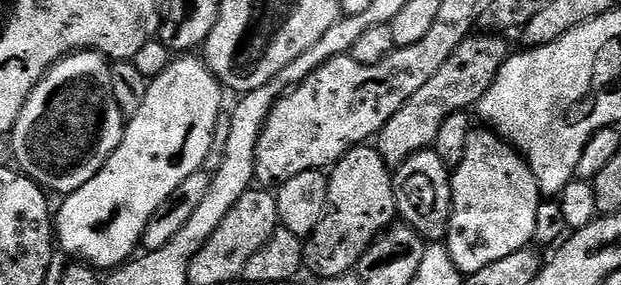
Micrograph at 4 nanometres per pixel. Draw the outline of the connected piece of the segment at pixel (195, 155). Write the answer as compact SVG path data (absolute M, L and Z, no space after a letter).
M186 53L181 57L175 58L169 62L167 67L163 69L154 78L149 80L149 87L144 96L143 104L140 109L136 109L136 113L129 116L128 122L125 124L122 132L122 140L120 145L112 153L112 157L108 157L106 164L100 169L100 173L96 173L96 177L92 177L92 181L88 181L88 185L80 185L80 189L76 189L71 195L65 196L61 200L62 203L56 207L56 243L62 251L71 260L79 263L85 263L95 269L117 269L127 262L139 250L142 242L142 234L146 228L146 222L156 213L156 209L160 209L160 205L164 205L164 201L168 201L168 197L172 197L172 193L176 189L180 189L180 185L184 181L188 181L188 177L192 177L192 173L203 170L207 166L206 158L208 157L208 149L212 149L213 133L216 130L217 117L220 114L215 109L214 103L224 103L224 88L212 72L206 68L205 62L201 58L195 57L193 54Z

